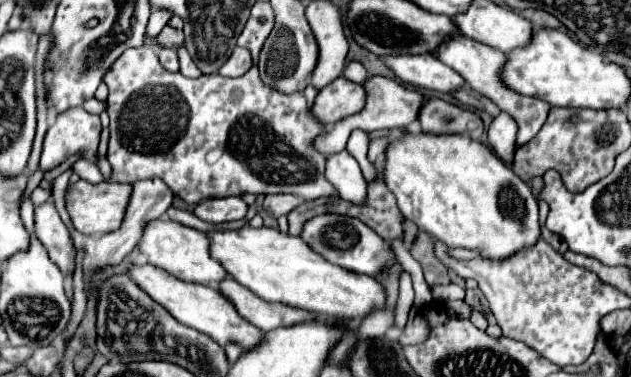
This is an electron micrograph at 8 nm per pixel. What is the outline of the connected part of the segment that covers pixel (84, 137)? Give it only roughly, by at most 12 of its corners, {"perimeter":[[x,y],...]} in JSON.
{"perimeter":[[83,107],[57,115],[47,129],[41,171],[79,155],[111,177],[99,156],[99,115]]}

